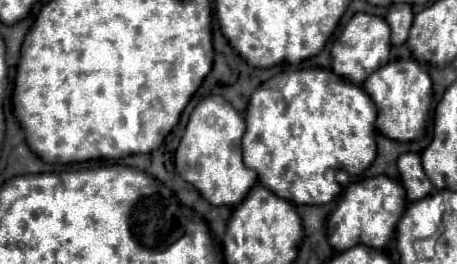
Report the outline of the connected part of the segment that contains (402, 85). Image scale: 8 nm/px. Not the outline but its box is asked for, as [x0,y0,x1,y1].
[363,59,433,141]

